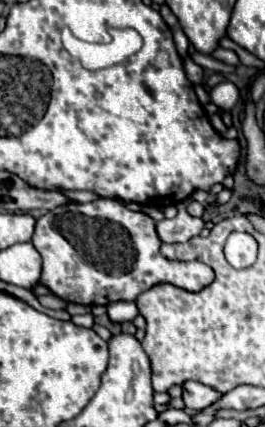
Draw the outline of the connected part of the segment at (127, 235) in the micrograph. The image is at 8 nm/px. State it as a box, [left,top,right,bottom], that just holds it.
[33,199,213,305]

